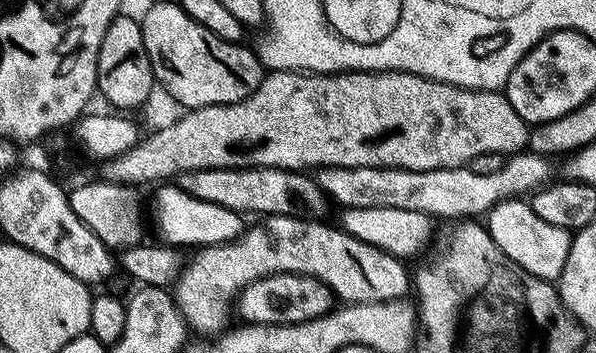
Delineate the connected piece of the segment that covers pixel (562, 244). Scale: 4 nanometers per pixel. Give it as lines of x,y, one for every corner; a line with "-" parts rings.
510,199
494,207
485,216
485,227
501,250
517,262
518,266
523,266
529,274
555,282
565,270
572,233
561,226
549,226
549,222
537,218
526,199

